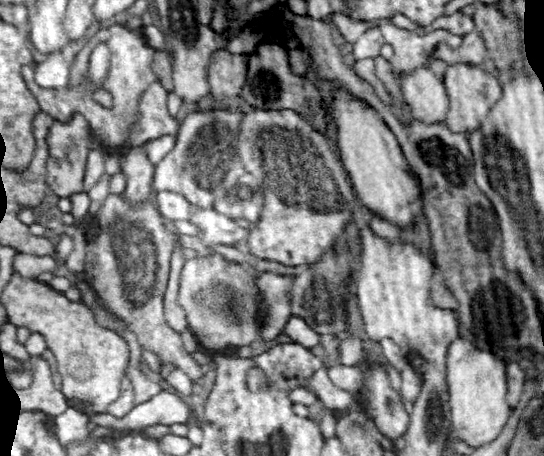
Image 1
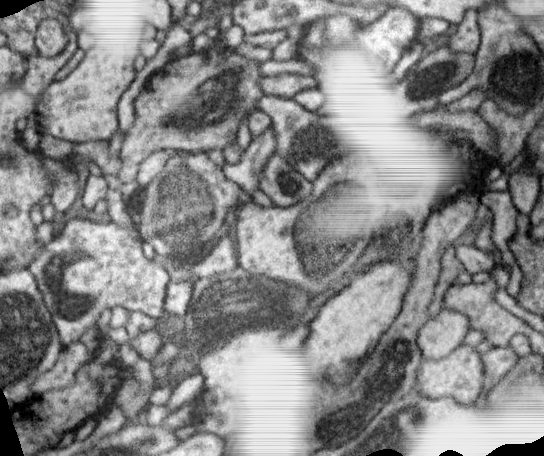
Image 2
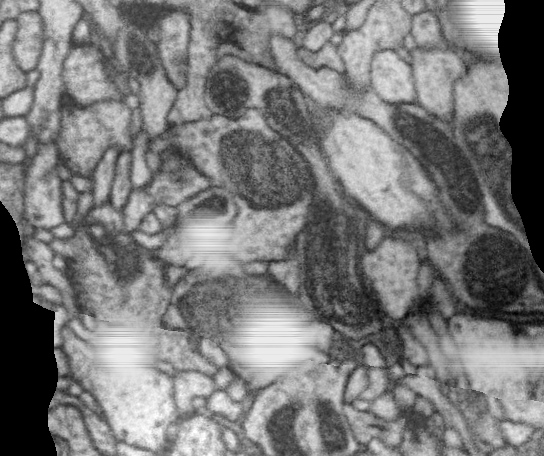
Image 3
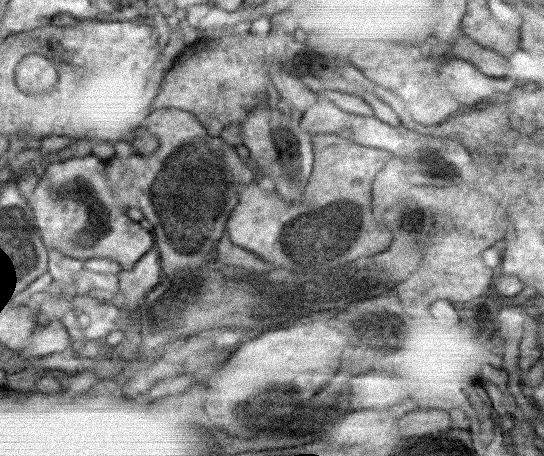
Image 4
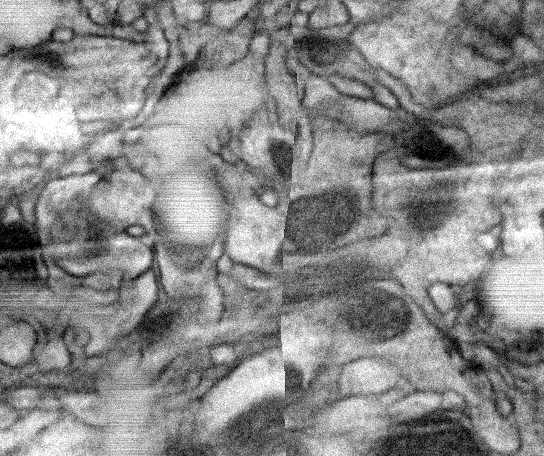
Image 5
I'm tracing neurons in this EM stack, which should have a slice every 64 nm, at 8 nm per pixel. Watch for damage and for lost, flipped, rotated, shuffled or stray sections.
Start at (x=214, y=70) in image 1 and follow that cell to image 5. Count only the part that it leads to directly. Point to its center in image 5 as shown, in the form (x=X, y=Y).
(x=442, y=210)

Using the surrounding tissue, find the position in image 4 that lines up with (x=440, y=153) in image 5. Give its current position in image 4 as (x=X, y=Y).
(x=440, y=170)

